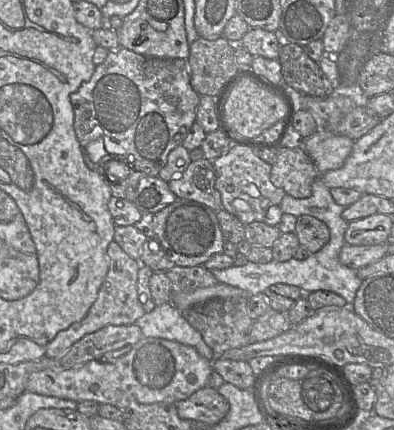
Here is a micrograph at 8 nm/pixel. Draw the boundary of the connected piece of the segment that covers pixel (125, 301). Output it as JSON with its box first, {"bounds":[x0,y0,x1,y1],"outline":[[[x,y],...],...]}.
{"bounds":[45,240,145,358],"outline":[[[114,240],[108,245],[107,256],[108,271],[99,288],[96,300],[80,321],[73,323],[67,329],[56,334],[54,339],[48,344],[45,352],[46,358],[59,358],[83,336],[105,326],[134,324],[145,313],[139,302],[137,293],[138,270],[141,266],[140,261],[130,257]]]}

